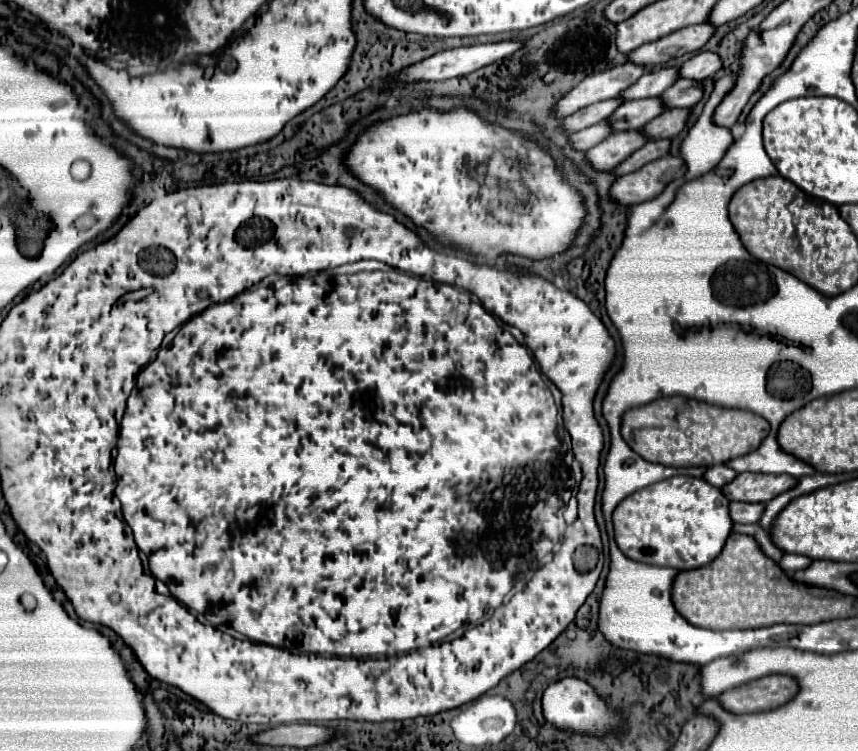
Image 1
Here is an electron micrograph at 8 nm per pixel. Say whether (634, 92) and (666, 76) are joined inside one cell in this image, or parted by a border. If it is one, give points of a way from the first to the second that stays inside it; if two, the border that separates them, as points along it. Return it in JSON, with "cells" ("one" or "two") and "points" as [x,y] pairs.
{"cells":"one","points":[[645,81]]}

